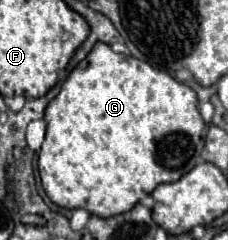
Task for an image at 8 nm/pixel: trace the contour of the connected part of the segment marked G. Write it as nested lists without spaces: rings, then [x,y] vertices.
[[[98,42],[92,52],[70,72],[60,94],[46,108],[46,140],[37,154],[37,169],[48,198],[62,208],[84,208],[108,218],[130,210],[158,184],[176,182],[190,172],[204,148],[206,124],[198,112],[196,92],[176,82],[166,71],[148,62],[116,54]]]

